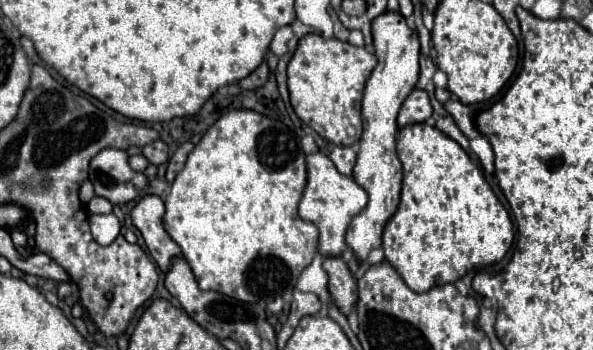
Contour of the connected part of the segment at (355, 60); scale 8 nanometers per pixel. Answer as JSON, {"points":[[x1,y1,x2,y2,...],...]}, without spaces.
{"points":[[310,33,298,41,288,63,288,91,294,113,322,139,334,145,356,145,362,135,362,93,378,59,364,47]]}

